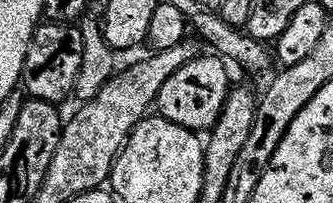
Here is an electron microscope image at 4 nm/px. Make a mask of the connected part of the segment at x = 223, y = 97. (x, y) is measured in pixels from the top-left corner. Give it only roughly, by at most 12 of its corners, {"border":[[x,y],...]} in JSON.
{"border":[[189,59],[164,83],[159,115],[200,134],[230,93],[225,61]]}

